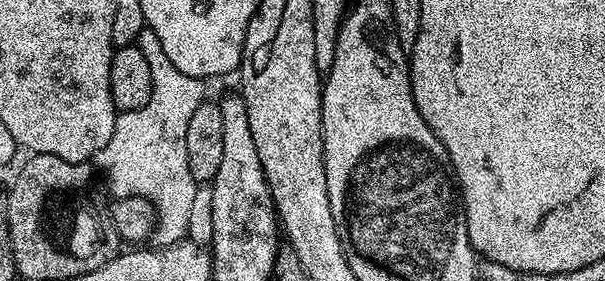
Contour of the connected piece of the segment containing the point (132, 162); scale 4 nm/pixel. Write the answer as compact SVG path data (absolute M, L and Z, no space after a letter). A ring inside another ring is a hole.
M148 27L142 29L137 36L137 46L147 55L147 63L151 63L151 99L139 107L139 111L130 113L118 113L115 130L117 137L111 135L107 147L99 151L95 158L95 165L98 170L105 172L105 181L109 189L114 193L114 198L124 199L131 196L141 196L152 203L156 209L155 239L158 246L169 246L177 242L188 240L197 246L208 246L214 235L211 212L211 188L199 187L199 182L191 175L191 167L187 163L187 119L195 112L202 101L206 100L206 82L199 77L183 75L167 54L163 51L163 43L155 36L155 31Z

